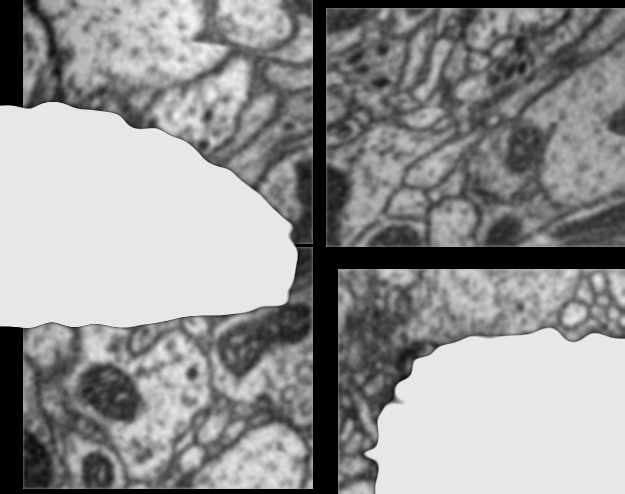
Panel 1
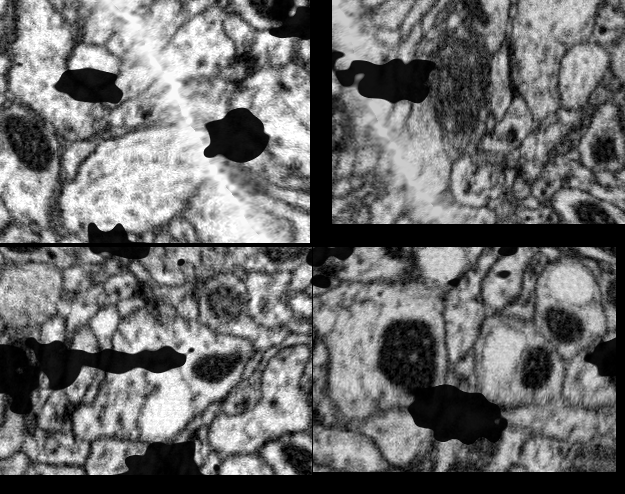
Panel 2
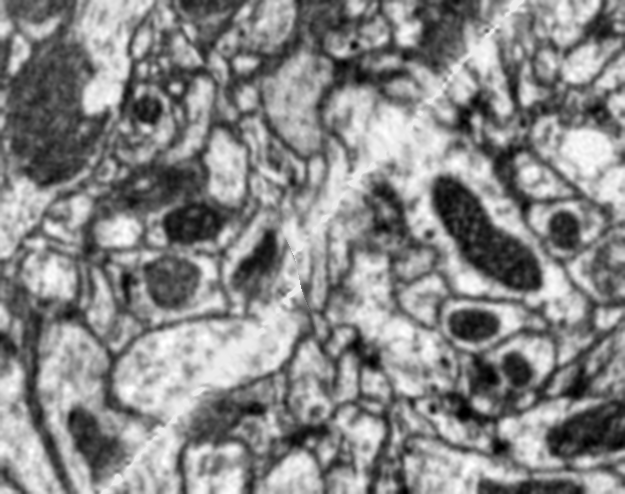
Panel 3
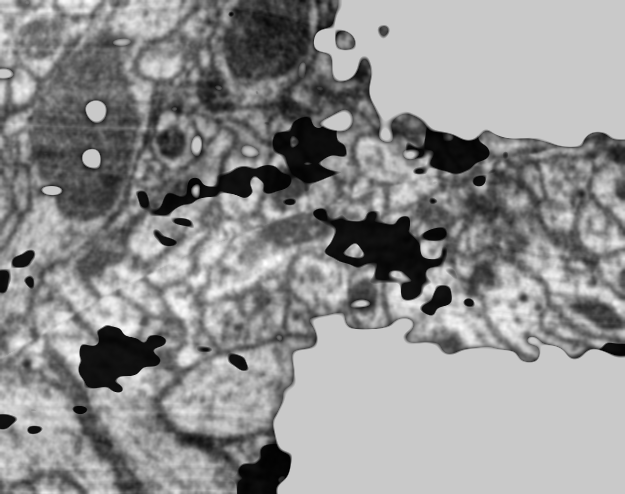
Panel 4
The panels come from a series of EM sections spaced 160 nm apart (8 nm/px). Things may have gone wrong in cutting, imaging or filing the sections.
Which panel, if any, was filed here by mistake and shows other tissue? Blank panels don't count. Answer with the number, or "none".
1

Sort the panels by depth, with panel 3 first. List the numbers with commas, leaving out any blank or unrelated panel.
3, 4, 2

